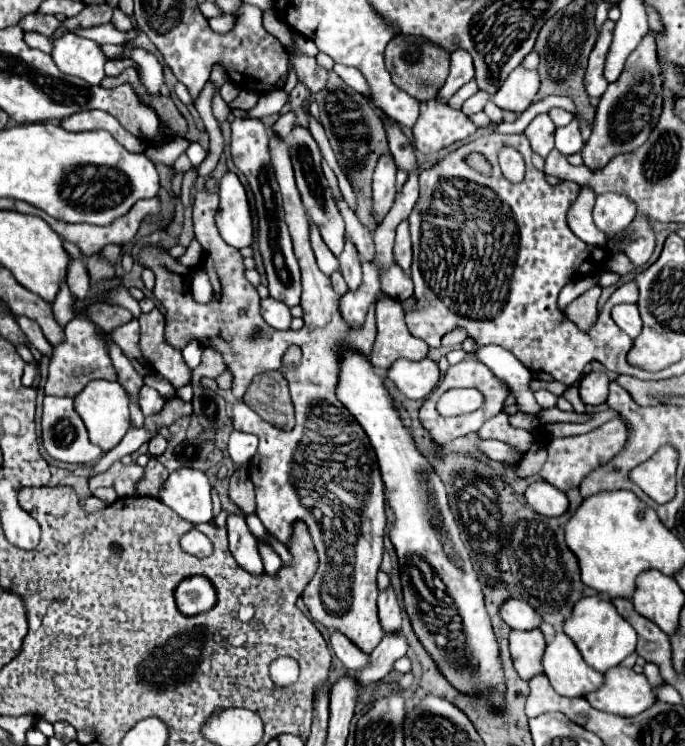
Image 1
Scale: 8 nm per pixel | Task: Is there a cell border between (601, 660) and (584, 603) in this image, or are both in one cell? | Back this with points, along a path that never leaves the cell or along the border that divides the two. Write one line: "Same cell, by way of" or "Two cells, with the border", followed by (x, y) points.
Same cell, by way of (604, 638)

